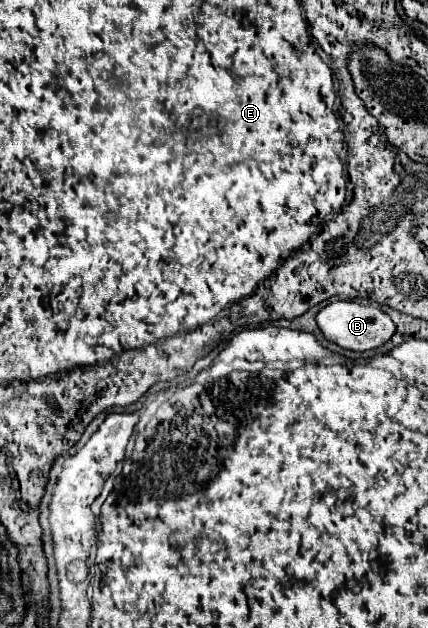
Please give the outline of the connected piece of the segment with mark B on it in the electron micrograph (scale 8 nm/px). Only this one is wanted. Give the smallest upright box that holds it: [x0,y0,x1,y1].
[316,302,396,352]

